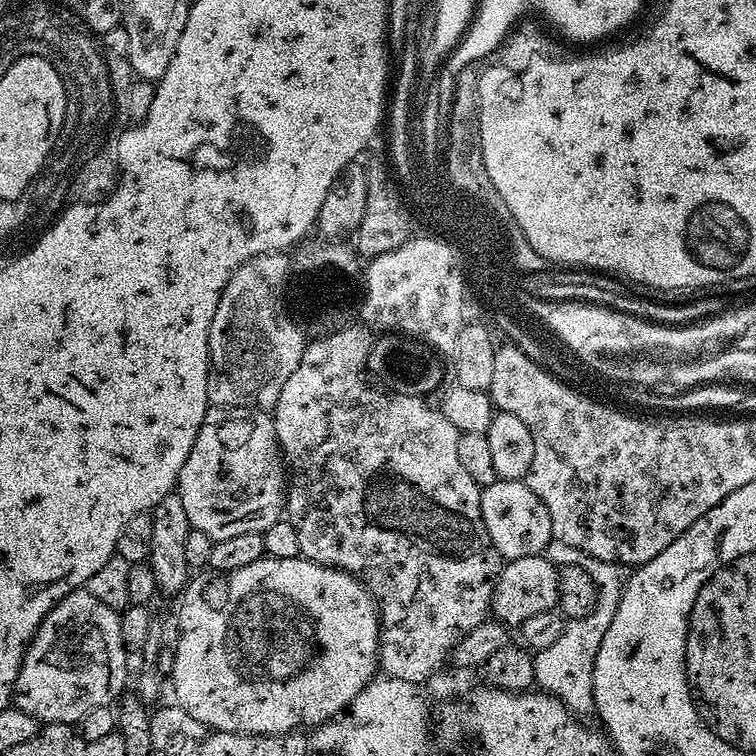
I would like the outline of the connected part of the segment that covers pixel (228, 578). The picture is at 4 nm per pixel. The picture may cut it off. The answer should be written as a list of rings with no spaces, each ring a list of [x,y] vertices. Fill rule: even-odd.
[[[300,556],[281,560],[265,558],[252,562],[250,566],[244,566],[242,570],[193,575],[179,600],[180,637],[176,640],[176,657],[172,660],[172,692],[176,695],[175,703],[212,732],[253,732],[255,736],[273,736],[283,732],[311,730],[321,724],[327,724],[329,720],[335,720],[377,675],[380,613],[377,612],[376,602],[364,589],[364,585],[341,568],[327,568]]]

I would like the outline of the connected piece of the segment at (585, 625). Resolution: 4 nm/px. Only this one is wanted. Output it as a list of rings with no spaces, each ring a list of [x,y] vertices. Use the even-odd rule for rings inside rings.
[[[581,555],[578,563],[584,567],[586,574],[590,574],[590,578],[594,578],[594,586],[598,590],[594,610],[577,620],[568,620],[560,637],[551,646],[546,646],[546,650],[535,653],[532,661],[535,687],[561,700],[573,716],[584,718],[587,712],[589,715],[593,711],[594,658],[598,658],[598,646],[602,646],[602,638],[606,638],[606,629],[614,619],[614,610],[618,610],[626,572],[619,564],[602,562],[593,556]]]

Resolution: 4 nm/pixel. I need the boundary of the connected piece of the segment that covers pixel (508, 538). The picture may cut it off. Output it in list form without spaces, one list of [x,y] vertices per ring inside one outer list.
[[[495,480],[482,489],[480,505],[482,522],[486,522],[486,534],[490,534],[490,542],[505,561],[539,557],[543,553],[540,551],[553,543],[550,514],[542,498],[538,498],[538,494],[534,494],[525,481]]]

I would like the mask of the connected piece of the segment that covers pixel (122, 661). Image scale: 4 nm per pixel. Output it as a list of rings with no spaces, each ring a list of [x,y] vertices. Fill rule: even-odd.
[[[87,590],[66,594],[62,602],[55,604],[46,618],[42,618],[34,638],[24,651],[14,689],[15,707],[26,710],[26,714],[45,725],[79,725],[80,719],[90,714],[90,710],[115,705],[125,693],[127,688],[124,687],[128,684],[128,659],[130,653],[122,642],[120,612],[97,600]]]

